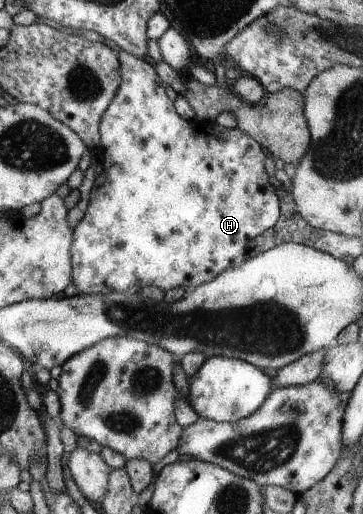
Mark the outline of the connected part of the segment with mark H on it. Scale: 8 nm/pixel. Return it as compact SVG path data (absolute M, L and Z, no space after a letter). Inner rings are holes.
M121 51L121 86L117 90L113 102L105 110L101 118L100 133L101 144L98 147L101 173L96 177L91 188L91 203L84 218L74 231L73 248L71 249L71 263L73 266L73 284L78 288L80 294L106 294L110 291L129 292L136 294L141 287L155 286L165 293L170 289L178 287L196 287L213 281L220 273L240 266L248 258L247 245L251 240L261 236L277 225L281 218L281 201L273 189L272 182L264 167L264 159L267 155L252 137L245 132L235 129L224 129L220 135L212 135L198 127L198 123L184 121L172 107L172 99L164 93L164 85L160 77L156 75L154 67L145 60L138 59L130 53Z

